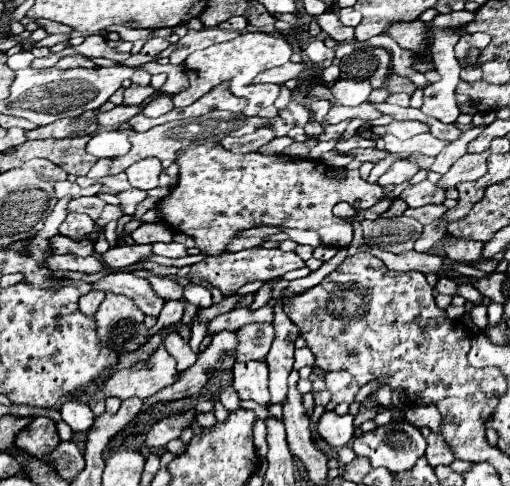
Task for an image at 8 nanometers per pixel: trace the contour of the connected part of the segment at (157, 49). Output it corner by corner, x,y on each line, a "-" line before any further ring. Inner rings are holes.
154,37
154,39
148,39
146,41
146,45
142,47
142,55
148,55
148,57
156,57
156,55
160,55
164,49
168,49
170,47
170,43
166,41
166,39
162,39
162,37

